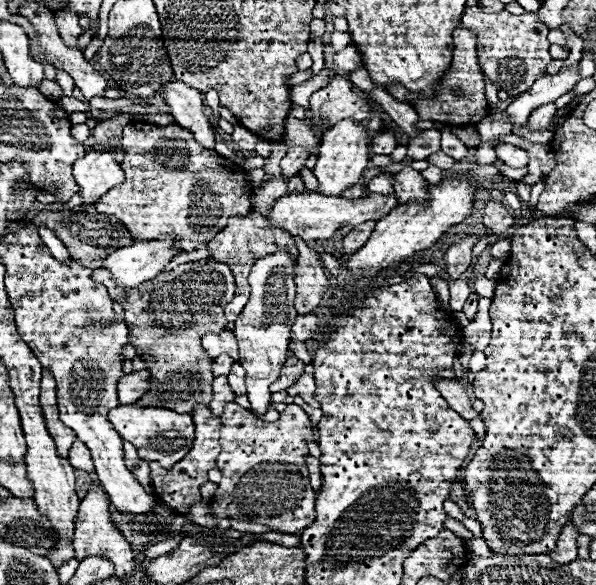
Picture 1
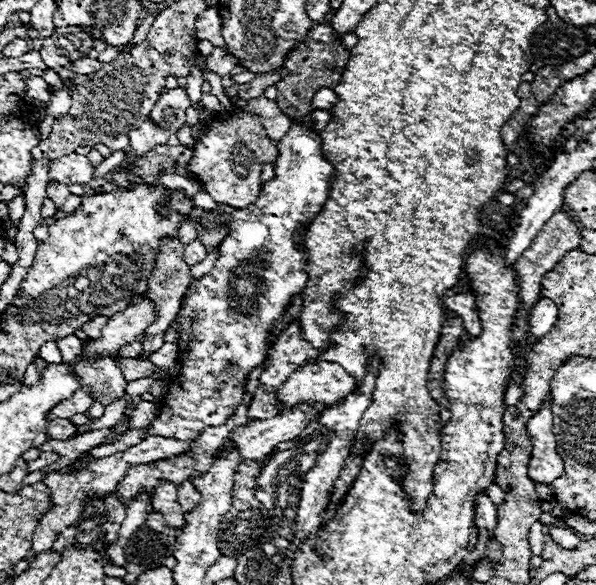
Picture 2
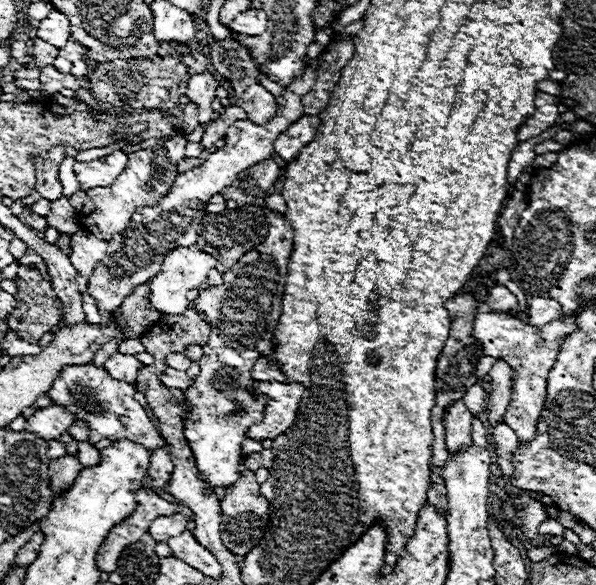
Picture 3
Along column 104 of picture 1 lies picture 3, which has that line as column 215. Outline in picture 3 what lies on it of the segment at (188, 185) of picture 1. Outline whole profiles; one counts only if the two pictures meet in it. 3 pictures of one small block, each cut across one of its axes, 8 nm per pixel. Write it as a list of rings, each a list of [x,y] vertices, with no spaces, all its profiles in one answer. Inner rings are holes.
[[[214,194],[206,204],[206,214],[220,214],[224,208],[226,208],[226,200],[222,198],[222,194]]]

